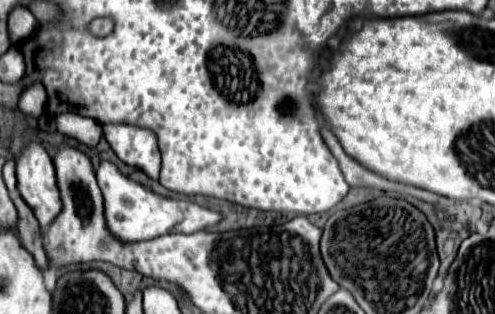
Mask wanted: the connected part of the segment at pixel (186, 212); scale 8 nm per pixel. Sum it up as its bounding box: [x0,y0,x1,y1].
[96,160,222,242]

